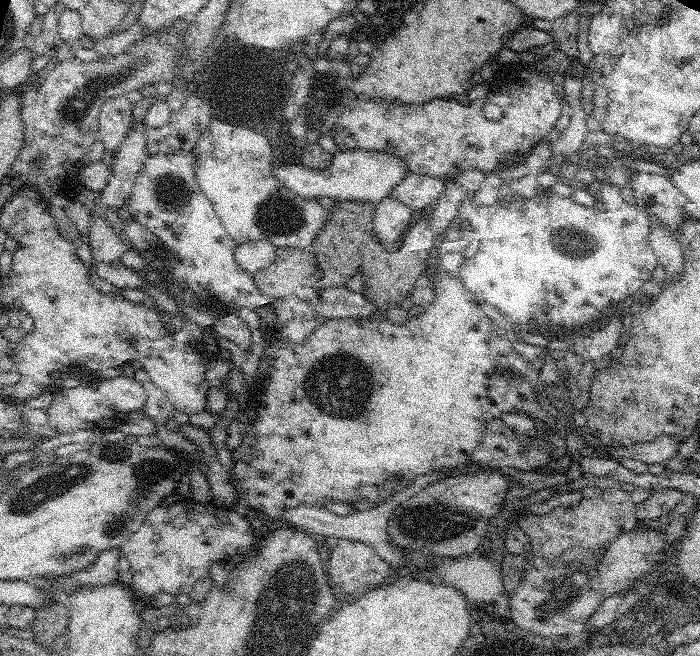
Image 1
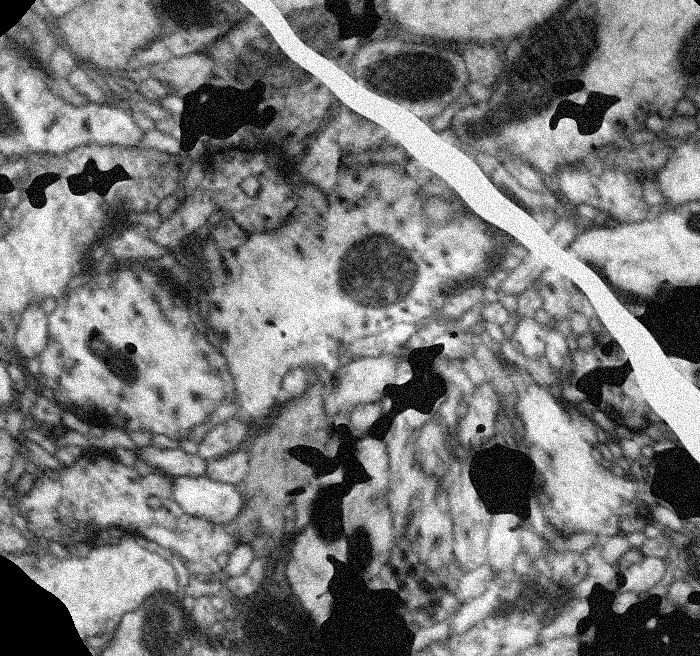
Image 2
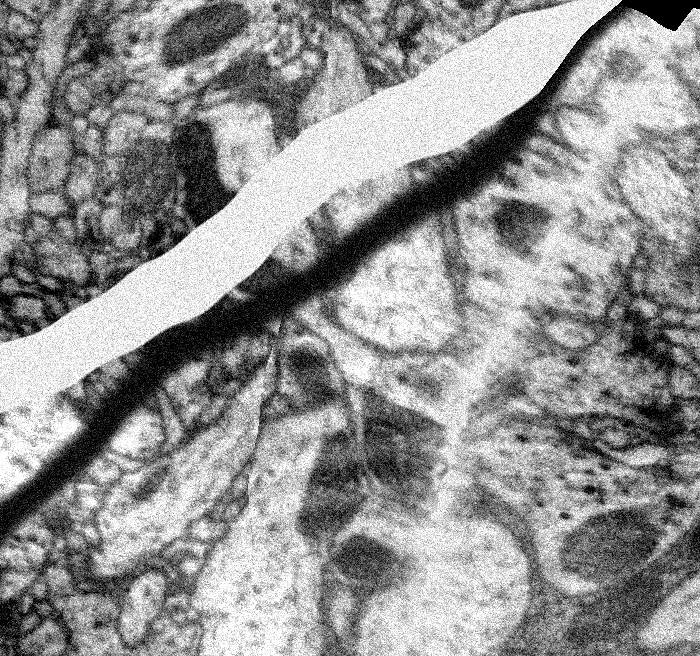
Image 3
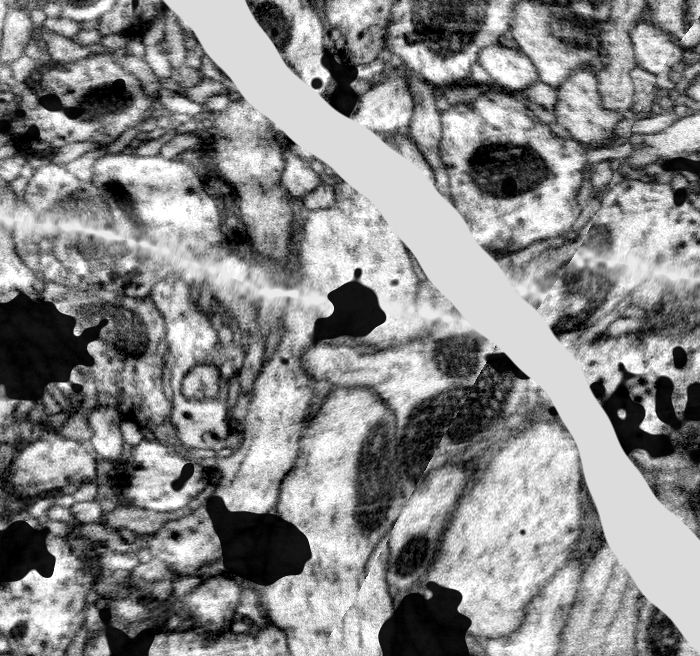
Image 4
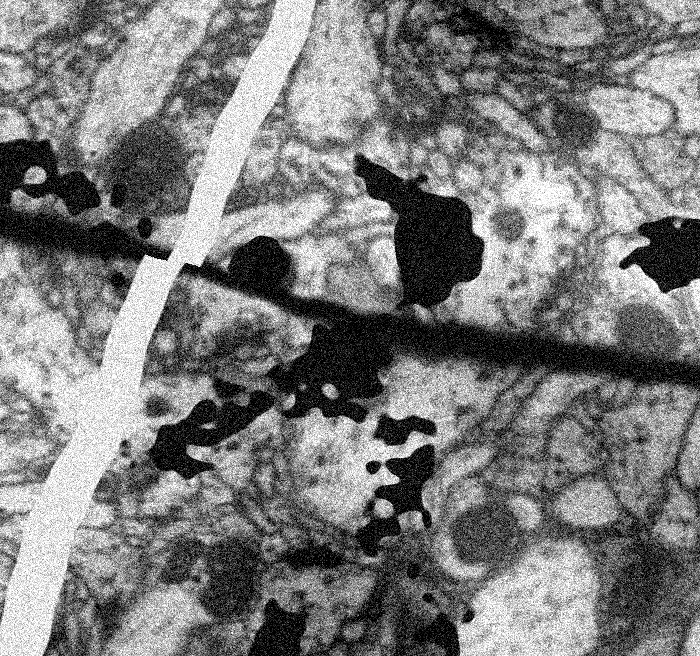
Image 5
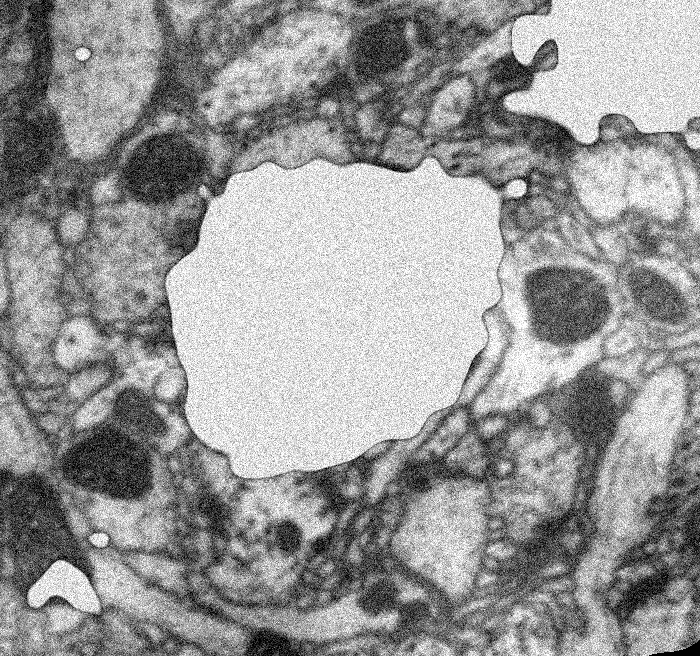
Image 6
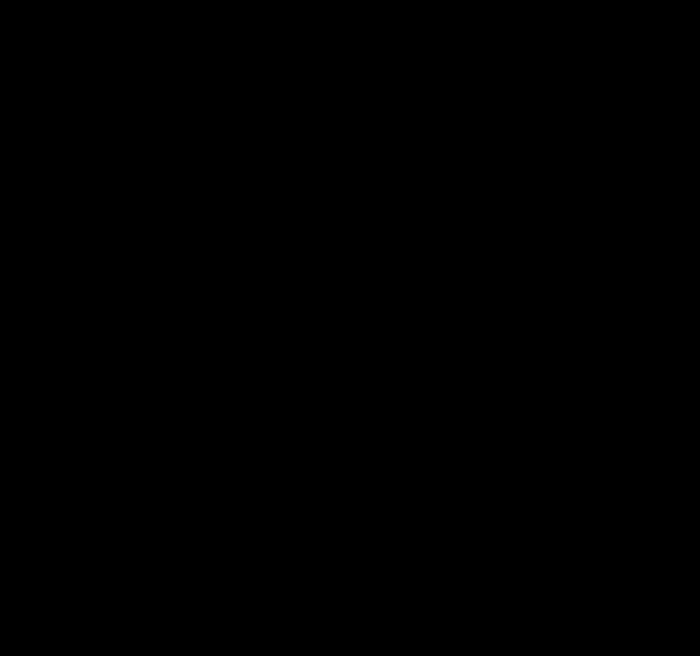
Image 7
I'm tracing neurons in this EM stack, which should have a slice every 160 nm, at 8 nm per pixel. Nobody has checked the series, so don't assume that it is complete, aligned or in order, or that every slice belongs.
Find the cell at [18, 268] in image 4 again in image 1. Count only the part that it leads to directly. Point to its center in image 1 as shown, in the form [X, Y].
[105, 243]

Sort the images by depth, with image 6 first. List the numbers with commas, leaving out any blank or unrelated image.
6, 5, 1, 2, 3, 4

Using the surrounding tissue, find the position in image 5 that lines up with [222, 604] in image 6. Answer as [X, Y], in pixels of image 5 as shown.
[595, 188]

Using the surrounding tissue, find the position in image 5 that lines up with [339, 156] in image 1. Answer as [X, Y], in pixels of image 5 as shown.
[295, 182]

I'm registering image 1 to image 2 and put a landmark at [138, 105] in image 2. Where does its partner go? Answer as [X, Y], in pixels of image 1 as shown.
[673, 468]

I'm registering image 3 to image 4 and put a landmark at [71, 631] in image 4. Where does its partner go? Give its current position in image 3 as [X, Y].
[31, 547]

